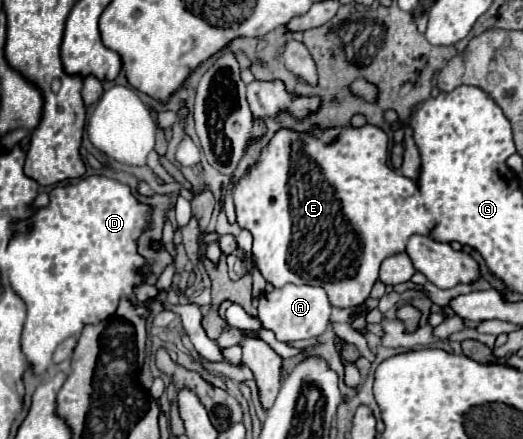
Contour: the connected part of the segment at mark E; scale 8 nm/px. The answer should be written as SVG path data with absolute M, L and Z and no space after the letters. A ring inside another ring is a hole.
M373 125L359 129L337 127L309 135L281 129L261 151L259 163L239 181L233 199L237 223L253 233L253 257L265 281L273 287L287 283L319 285L327 291L333 307L361 305L379 279L383 259L405 251L411 235L429 235L435 227L435 221L421 201L417 183L387 165L387 135ZM335 131L343 131L343 135L339 135L339 143L331 147L327 139L331 139Z

